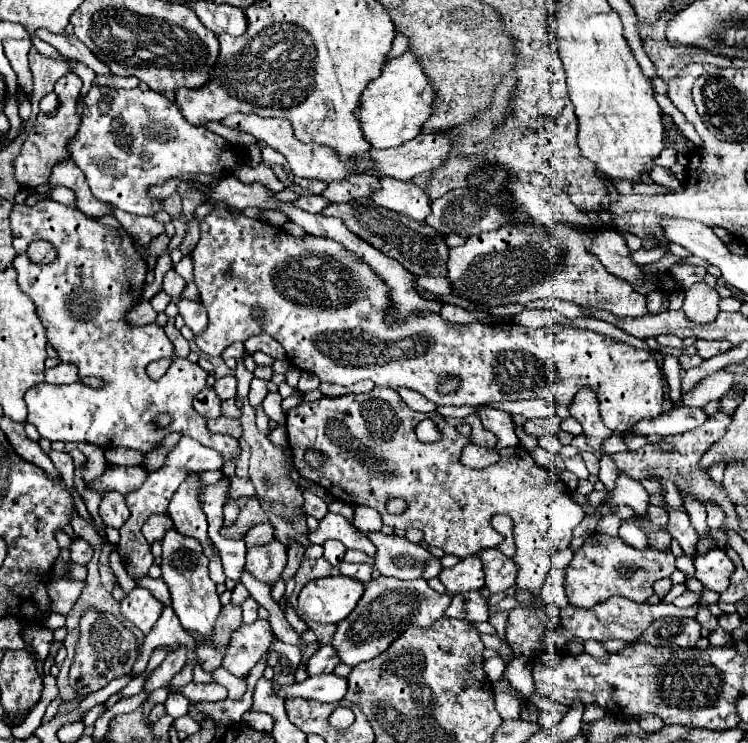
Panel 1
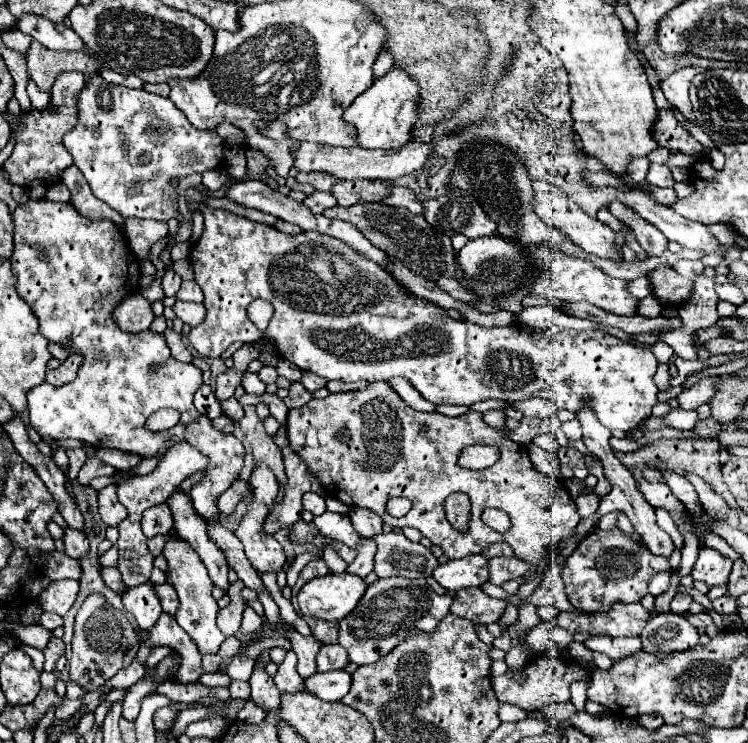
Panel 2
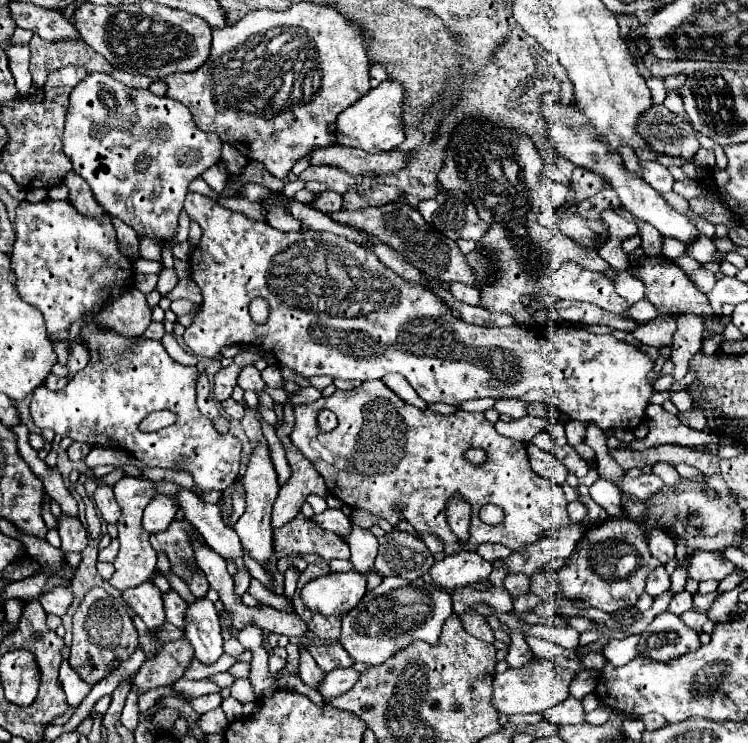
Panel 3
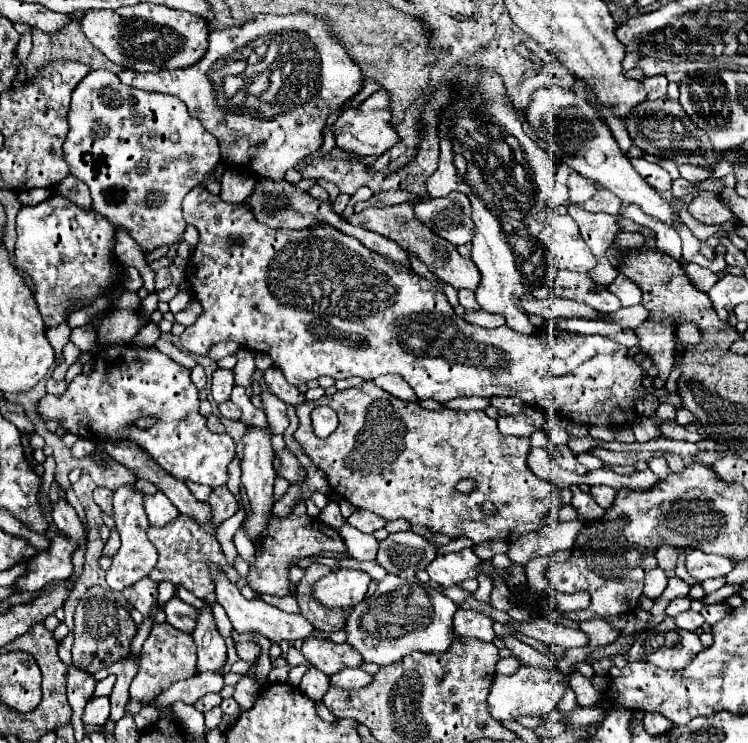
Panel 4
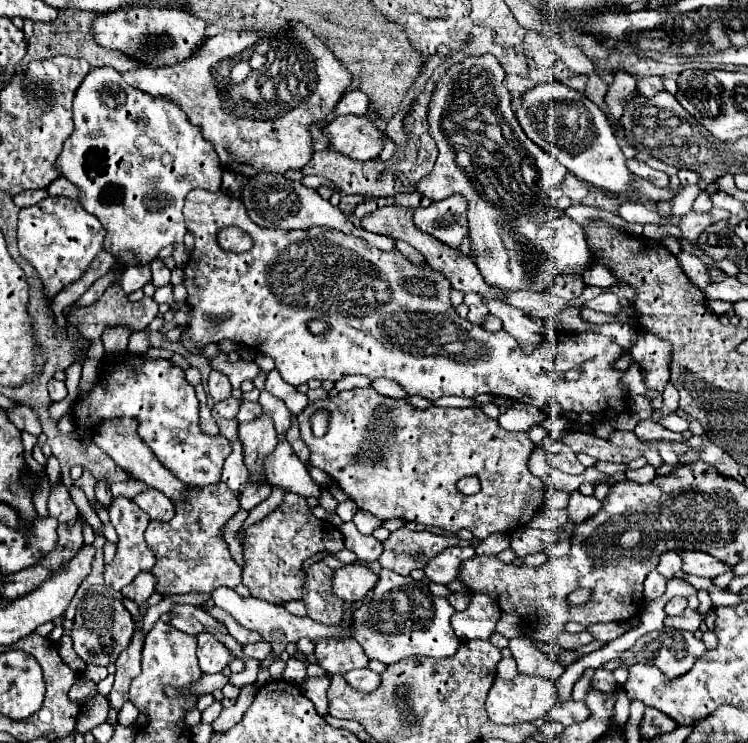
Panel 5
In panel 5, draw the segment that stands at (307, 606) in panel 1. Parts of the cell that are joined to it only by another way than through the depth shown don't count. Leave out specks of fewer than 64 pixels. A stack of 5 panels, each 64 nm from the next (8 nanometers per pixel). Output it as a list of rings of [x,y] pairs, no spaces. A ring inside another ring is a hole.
[[[348,564],[334,572],[332,594],[346,604],[360,602],[366,592],[378,582],[378,576],[360,564]]]

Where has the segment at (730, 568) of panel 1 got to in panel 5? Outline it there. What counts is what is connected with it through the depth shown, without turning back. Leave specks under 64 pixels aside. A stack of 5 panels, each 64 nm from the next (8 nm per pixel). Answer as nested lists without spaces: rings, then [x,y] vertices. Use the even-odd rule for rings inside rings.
[[[682,552],[682,562],[684,562],[682,570],[686,574],[696,574],[702,578],[714,578],[730,570],[728,564],[704,552]]]

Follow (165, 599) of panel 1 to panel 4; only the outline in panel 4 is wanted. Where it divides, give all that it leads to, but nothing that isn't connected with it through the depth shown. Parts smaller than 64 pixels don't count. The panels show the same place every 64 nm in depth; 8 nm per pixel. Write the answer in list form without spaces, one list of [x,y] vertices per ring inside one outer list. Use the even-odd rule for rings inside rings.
[[[172,596],[166,604],[164,604],[164,612],[166,612],[166,622],[178,630],[192,630],[194,628],[194,618],[196,618],[196,608],[188,606],[186,602],[182,602],[178,596]]]

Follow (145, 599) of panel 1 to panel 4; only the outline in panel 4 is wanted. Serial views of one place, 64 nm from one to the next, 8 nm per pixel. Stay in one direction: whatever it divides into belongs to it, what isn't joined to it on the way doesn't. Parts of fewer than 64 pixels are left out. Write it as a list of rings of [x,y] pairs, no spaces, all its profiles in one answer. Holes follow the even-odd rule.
[[[148,576],[140,580],[140,584],[134,584],[132,588],[124,588],[122,596],[128,600],[132,608],[136,608],[144,618],[150,618],[152,622],[166,622],[166,614],[160,610],[158,604],[158,584],[150,580]]]

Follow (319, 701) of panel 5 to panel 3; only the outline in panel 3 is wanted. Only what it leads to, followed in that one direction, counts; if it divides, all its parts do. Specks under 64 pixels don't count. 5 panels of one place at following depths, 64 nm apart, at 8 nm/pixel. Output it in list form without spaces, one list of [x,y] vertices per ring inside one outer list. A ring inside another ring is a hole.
[[[304,646],[300,648],[300,666],[298,666],[298,674],[300,674],[300,678],[302,678],[308,686],[312,686],[312,688],[316,688],[318,682],[324,678],[324,672],[318,668],[316,660],[312,658],[312,654],[310,654]]]

